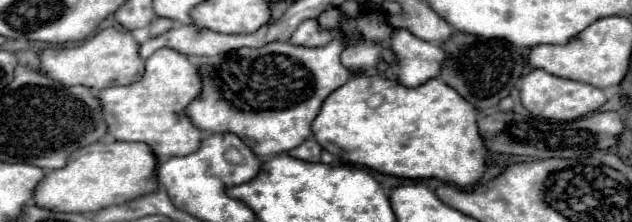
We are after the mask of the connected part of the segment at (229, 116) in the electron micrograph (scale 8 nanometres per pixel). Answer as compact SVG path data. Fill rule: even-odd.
M346 38L332 40L322 48L306 48L290 42L270 42L264 48L240 48L232 50L222 60L210 60L200 64L200 72L204 76L204 90L198 100L194 100L186 114L192 124L206 132L232 132L240 136L256 156L272 156L288 152L300 142L312 136L312 122L318 116L324 100L344 82L348 82L354 74L340 62L340 54L348 46Z

